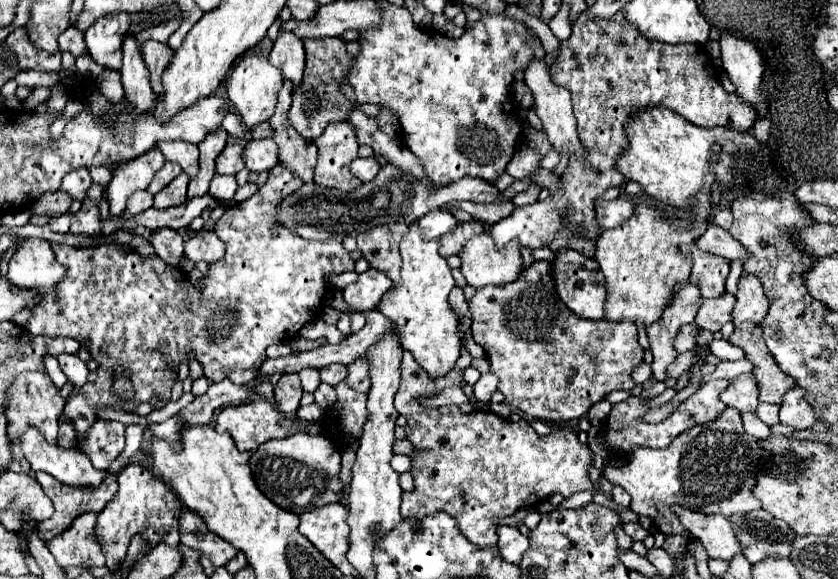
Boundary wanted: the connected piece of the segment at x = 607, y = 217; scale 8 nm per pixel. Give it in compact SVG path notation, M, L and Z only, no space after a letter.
M614 199L614 201L598 201L596 217L602 229L612 229L622 225L632 215L632 201L630 199Z

